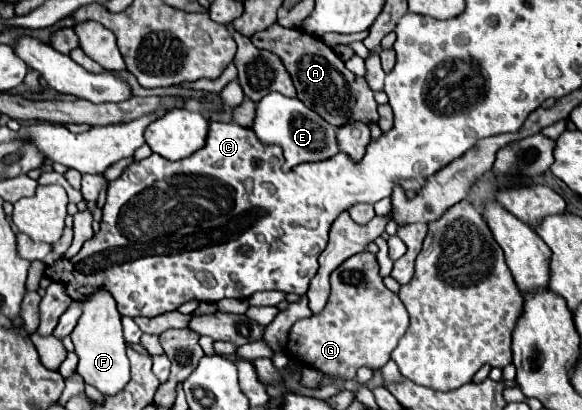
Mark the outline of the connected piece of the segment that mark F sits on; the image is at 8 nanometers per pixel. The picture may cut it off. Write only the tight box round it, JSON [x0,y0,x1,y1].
[71,288,129,394]

